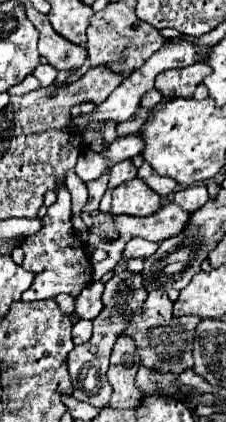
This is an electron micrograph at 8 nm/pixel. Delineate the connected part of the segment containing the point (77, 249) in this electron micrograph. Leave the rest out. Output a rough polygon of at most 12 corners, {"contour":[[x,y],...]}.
{"contour":[[70,192],[28,236],[22,268],[34,272],[24,302],[92,282],[92,262],[72,228]]}

